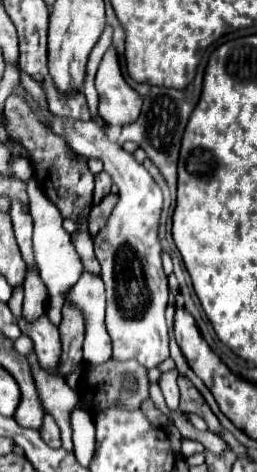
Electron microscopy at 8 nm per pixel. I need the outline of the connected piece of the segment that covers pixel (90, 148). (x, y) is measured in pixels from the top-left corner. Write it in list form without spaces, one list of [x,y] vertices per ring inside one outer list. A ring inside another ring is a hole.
[[[53,116],[51,128],[55,134],[61,134],[77,154],[101,160],[105,172],[111,174],[113,182],[119,186],[119,202],[107,226],[93,238],[95,256],[101,264],[101,278],[107,290],[107,332],[113,340],[113,358],[135,358],[145,368],[157,368],[157,364],[169,358],[169,336],[165,324],[169,290],[157,238],[159,214],[163,206],[161,188],[143,164],[133,158],[133,154],[125,152],[117,142],[107,138],[105,128],[95,120],[67,122],[67,126],[63,126],[63,122]]]

